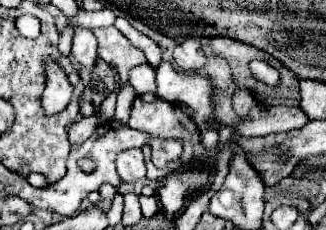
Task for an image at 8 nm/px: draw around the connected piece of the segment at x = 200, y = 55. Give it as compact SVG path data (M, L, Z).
M187 39L179 43L173 51L173 61L181 71L201 71L207 65L207 57L197 39Z

